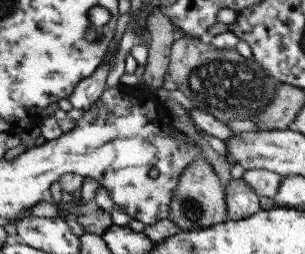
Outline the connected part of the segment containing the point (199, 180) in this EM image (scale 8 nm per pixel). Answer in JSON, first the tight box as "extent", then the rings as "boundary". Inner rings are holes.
{"extent":[170,159,232,231],"boundary":[[[197,159],[183,173],[181,185],[172,203],[170,219],[178,223],[184,231],[201,231],[232,220],[226,186],[206,159]]]}

